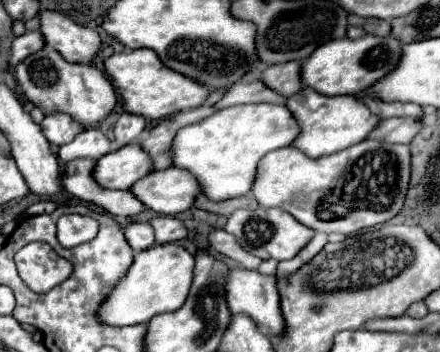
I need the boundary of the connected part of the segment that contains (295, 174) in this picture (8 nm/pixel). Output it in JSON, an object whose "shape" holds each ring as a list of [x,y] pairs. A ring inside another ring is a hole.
{"shape":[[[361,141],[349,149],[343,149],[333,155],[325,155],[319,159],[311,159],[303,155],[301,151],[293,147],[277,149],[273,153],[267,153],[257,167],[257,175],[251,187],[251,195],[259,201],[263,207],[279,207],[289,211],[297,221],[301,221],[307,227],[313,227],[321,233],[345,233],[351,235],[359,229],[373,227],[379,223],[385,223],[393,219],[401,207],[409,185],[409,147],[407,145],[391,145],[381,141]]]}

